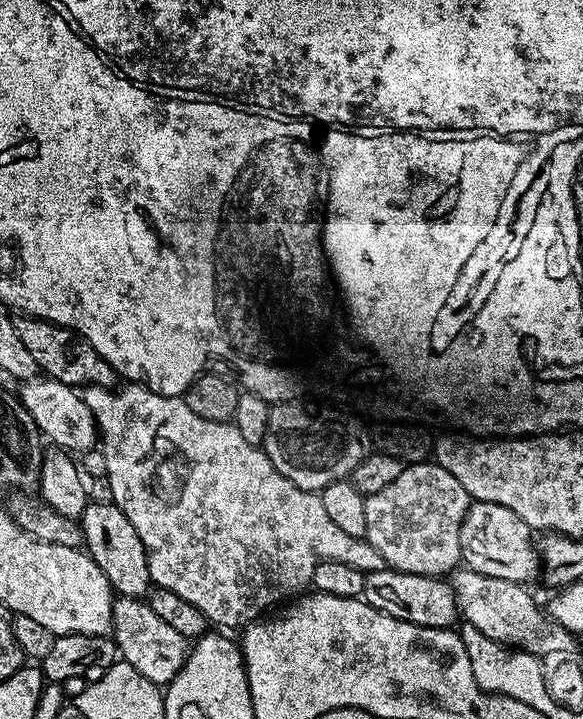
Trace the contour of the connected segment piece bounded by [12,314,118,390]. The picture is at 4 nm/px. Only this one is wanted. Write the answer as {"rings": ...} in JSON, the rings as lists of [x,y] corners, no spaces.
{"rings":[[[27,314],[17,315],[12,325],[22,346],[26,346],[30,358],[34,358],[37,369],[47,379],[57,380],[77,390],[117,387],[116,371],[108,365],[106,358],[102,358],[102,354],[98,354],[98,350],[94,350],[94,346],[90,346],[90,342],[83,340],[73,328],[64,328],[60,324],[51,324],[49,320]]]}

